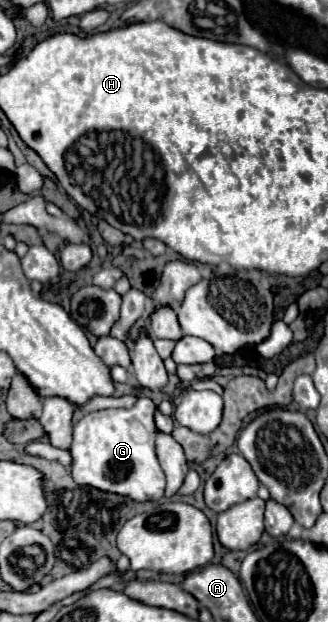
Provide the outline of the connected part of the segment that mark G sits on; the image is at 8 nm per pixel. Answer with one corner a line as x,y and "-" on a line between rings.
140,397
132,409
102,409
88,413
74,427
72,477
78,485
90,485
104,493
130,497
132,501
158,501
164,497
166,475
158,465
154,437
156,405
148,397

